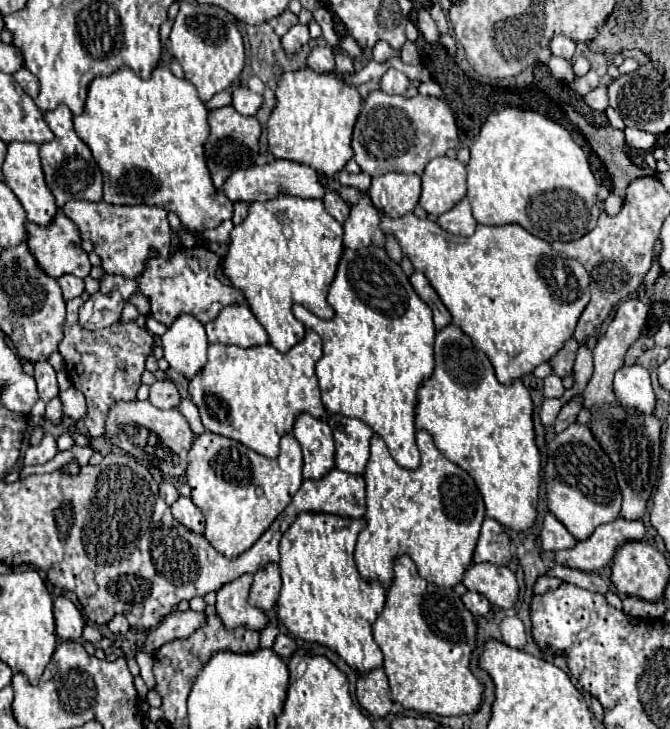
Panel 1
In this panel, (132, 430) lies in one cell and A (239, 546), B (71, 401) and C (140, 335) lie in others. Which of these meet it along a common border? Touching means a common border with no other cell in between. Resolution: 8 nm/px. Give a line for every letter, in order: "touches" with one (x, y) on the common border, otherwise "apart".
A: touches (187, 456)
B: apart
C: touches (109, 409)

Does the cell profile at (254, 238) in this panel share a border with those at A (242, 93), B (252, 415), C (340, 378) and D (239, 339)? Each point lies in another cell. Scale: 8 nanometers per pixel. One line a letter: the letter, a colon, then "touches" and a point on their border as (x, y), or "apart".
A: apart
B: touches (290, 348)
C: touches (326, 299)
D: touches (258, 320)

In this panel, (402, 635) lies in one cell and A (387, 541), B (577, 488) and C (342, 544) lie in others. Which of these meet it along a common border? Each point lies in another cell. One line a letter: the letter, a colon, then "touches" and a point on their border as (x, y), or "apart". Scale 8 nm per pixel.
A: touches (417, 572)
B: apart
C: touches (372, 632)

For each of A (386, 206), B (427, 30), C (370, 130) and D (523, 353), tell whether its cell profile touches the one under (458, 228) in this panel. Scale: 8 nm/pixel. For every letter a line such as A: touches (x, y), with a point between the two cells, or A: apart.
A: apart
B: apart
C: apart
D: touches (456, 234)

